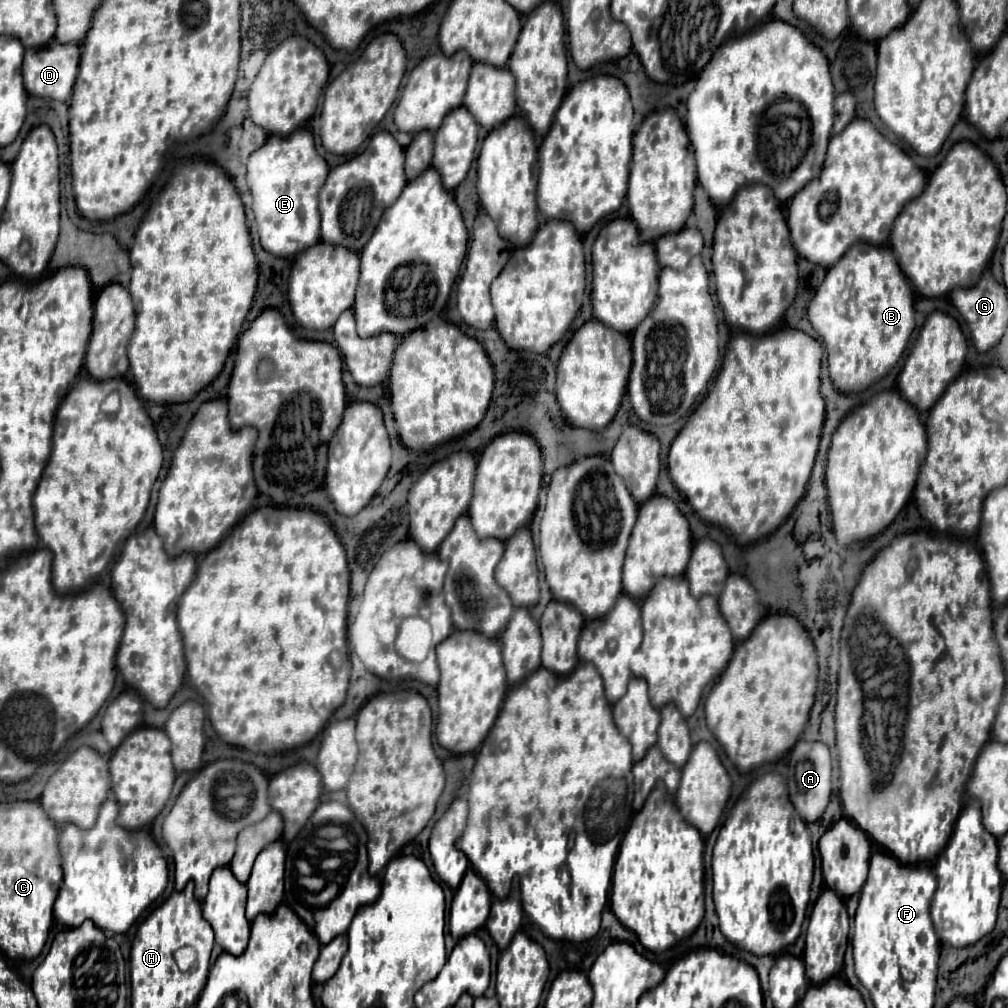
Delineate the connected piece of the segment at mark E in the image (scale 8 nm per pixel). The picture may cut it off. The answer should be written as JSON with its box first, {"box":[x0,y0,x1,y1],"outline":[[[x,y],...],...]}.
{"box":[247,127,327,257],"outline":[[[299,127],[291,135],[269,135],[263,147],[247,161],[247,185],[253,195],[253,213],[261,247],[277,257],[293,257],[319,241],[317,195],[327,179],[327,161],[319,155],[309,129]]]}

